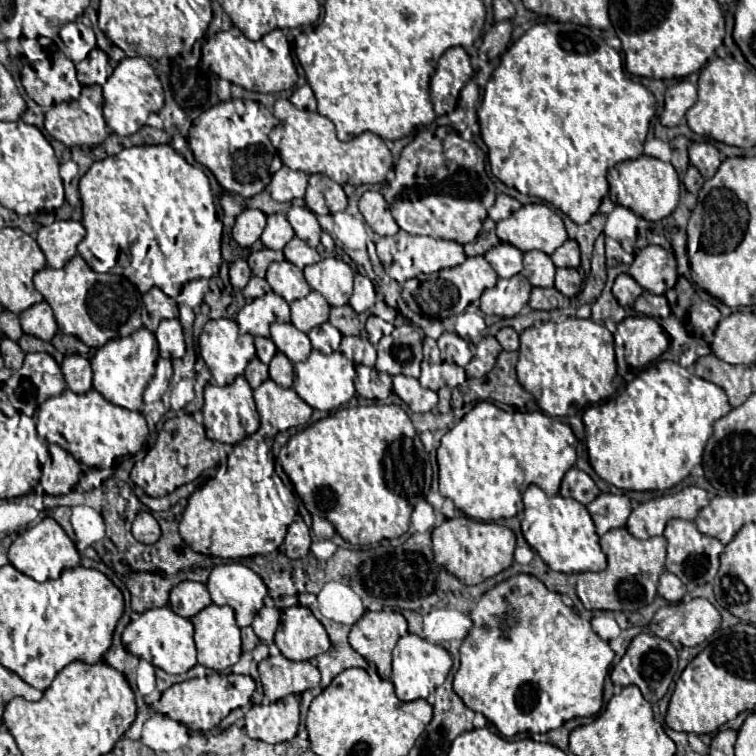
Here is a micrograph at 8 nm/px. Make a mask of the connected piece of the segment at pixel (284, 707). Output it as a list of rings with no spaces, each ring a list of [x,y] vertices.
[[[290,694],[274,704],[256,704],[246,716],[246,734],[262,742],[288,742],[296,736],[300,724],[300,700]]]

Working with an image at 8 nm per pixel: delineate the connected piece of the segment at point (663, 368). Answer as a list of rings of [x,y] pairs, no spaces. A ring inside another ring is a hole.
[[[660,360],[639,372],[626,390],[606,402],[593,404],[582,414],[588,459],[596,474],[620,490],[668,490],[682,482],[702,462],[702,452],[712,436],[714,422],[732,410],[726,392],[694,374],[682,376],[682,366]]]

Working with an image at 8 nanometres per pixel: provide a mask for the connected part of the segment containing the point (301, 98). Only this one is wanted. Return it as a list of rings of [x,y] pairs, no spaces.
[[[304,84],[302,88],[296,88],[290,102],[300,110],[308,110],[308,112],[316,110],[316,98],[314,98],[314,92],[308,84]]]

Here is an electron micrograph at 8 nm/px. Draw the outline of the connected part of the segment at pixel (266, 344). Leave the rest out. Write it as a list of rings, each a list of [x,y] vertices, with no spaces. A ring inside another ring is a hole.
[[[258,336],[258,338],[254,338],[254,344],[256,344],[256,356],[258,356],[264,364],[268,364],[268,362],[272,360],[272,356],[276,354],[276,346],[274,346],[274,342],[272,342],[270,338],[262,338],[262,336]]]

